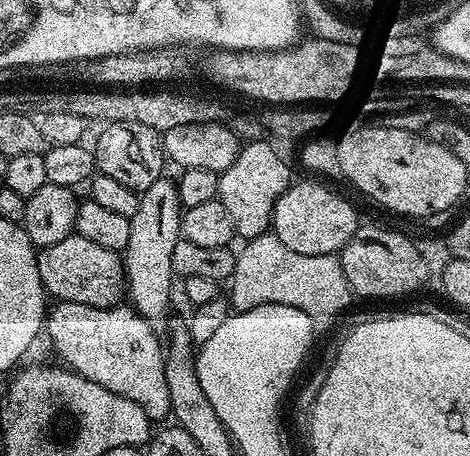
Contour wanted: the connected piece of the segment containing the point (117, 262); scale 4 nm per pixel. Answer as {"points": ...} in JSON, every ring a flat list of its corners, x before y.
{"points":[[74,234,40,249,37,253,37,269,46,293,52,299,54,296,57,302,116,308,127,296,124,259,118,253,107,250,107,246,91,242,91,238]]}

